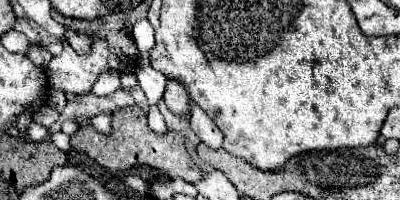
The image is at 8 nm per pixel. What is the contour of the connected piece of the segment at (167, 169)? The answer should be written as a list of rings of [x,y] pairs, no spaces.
[[[133,105],[115,111],[111,117],[111,127],[113,131],[109,135],[99,135],[89,125],[81,127],[71,141],[71,149],[89,155],[93,161],[97,161],[101,167],[105,167],[111,173],[127,173],[131,171],[131,167],[145,165],[161,171],[169,179],[183,179],[187,183],[197,183],[203,177],[201,167],[197,167],[193,159],[187,155],[183,139],[173,131],[169,131],[167,135],[153,133],[147,125],[147,117],[141,111],[141,107]]]

